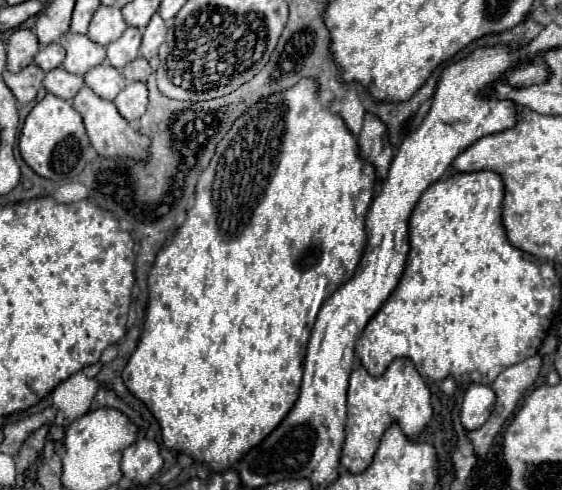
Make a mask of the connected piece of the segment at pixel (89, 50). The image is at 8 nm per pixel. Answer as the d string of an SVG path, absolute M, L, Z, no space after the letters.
M65 32L61 36L61 44L67 50L67 56L63 60L63 68L71 74L83 76L107 58L105 46L95 44L89 36L83 36L83 34Z

